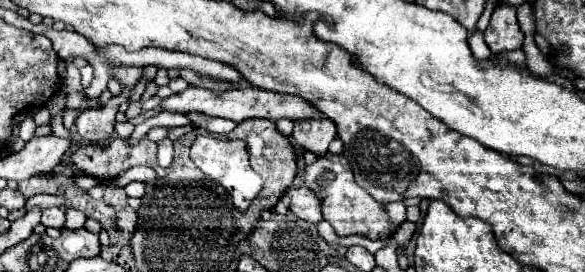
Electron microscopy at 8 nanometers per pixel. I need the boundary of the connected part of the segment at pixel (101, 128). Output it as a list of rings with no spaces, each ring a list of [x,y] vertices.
[[[122,86],[122,92],[118,96],[112,96],[104,106],[94,110],[84,110],[76,118],[76,138],[88,140],[88,142],[104,142],[114,132],[114,116],[118,112],[118,106],[122,102],[130,100],[134,86]]]

